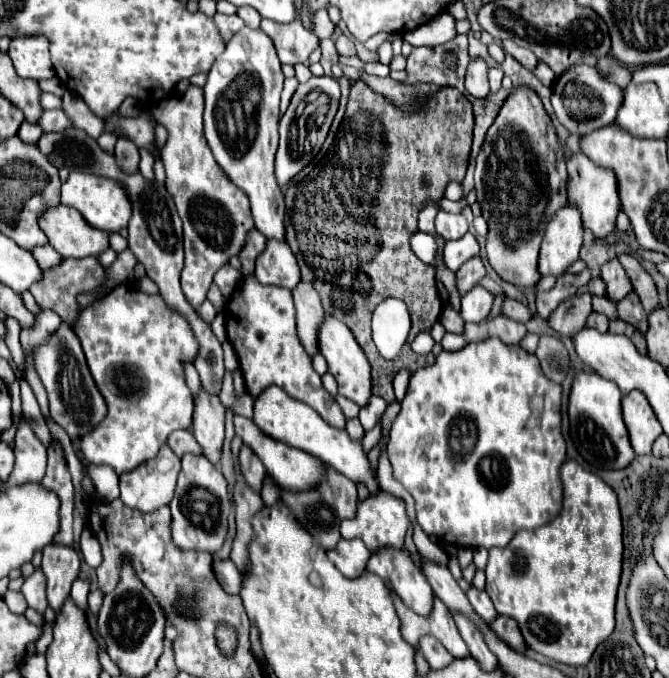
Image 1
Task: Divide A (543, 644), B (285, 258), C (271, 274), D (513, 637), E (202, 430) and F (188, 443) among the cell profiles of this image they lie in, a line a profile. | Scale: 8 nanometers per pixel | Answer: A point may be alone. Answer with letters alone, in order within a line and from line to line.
A
B C
D
E
F

